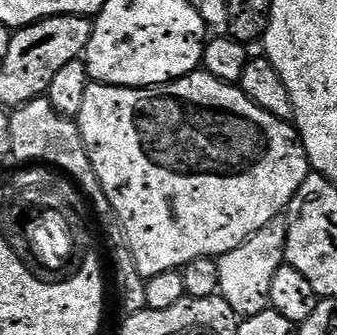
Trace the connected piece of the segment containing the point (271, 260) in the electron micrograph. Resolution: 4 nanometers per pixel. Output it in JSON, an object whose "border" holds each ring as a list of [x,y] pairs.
{"border":[[[284,216],[276,217],[267,223],[267,227],[259,227],[255,235],[239,243],[239,247],[216,258],[219,267],[218,294],[227,303],[227,307],[237,313],[238,318],[259,315],[264,309],[270,308],[271,282],[275,280],[279,267],[285,264],[288,230],[288,220]]]}

